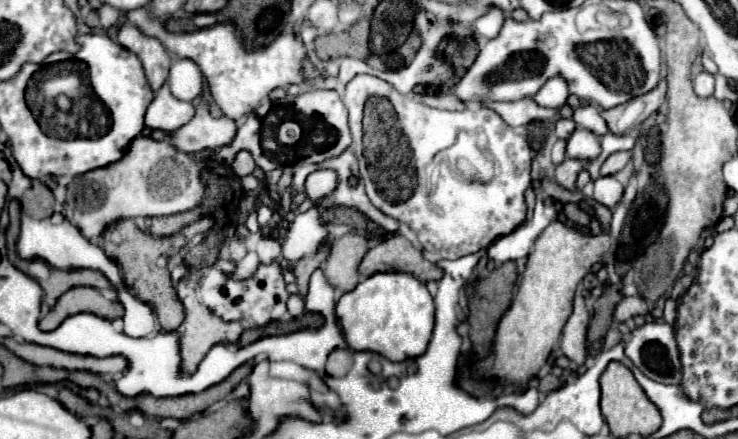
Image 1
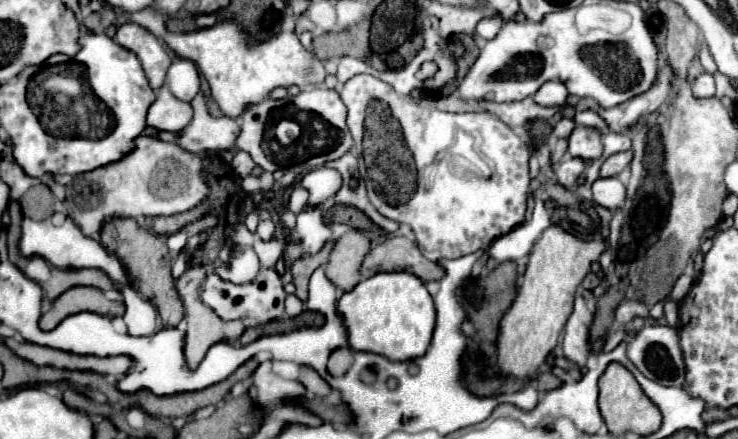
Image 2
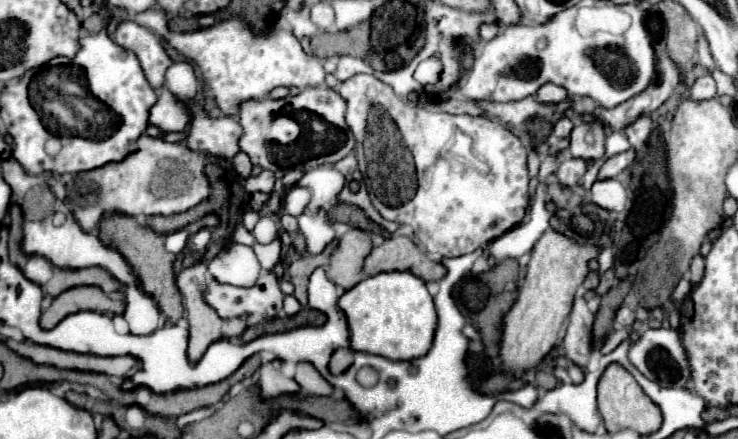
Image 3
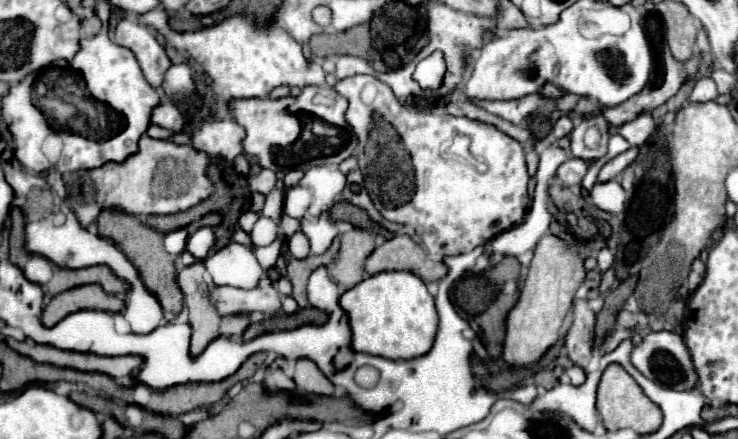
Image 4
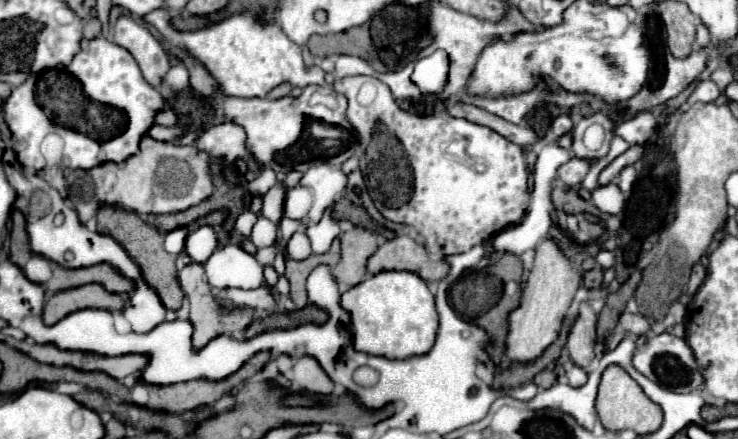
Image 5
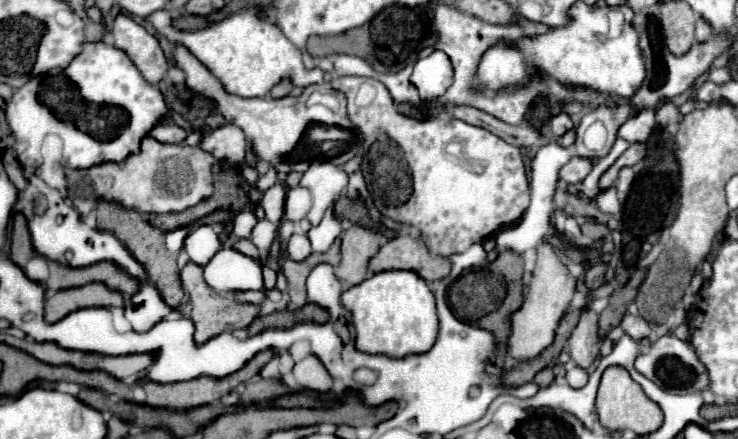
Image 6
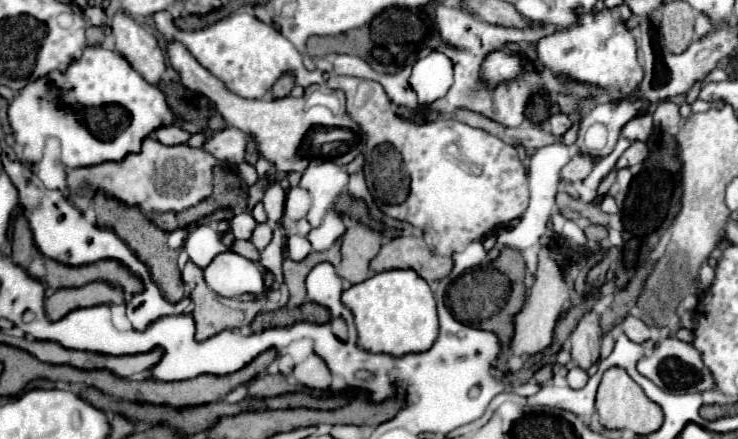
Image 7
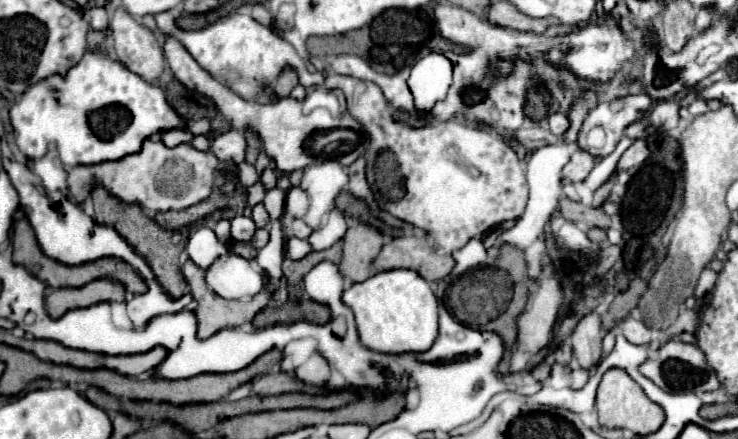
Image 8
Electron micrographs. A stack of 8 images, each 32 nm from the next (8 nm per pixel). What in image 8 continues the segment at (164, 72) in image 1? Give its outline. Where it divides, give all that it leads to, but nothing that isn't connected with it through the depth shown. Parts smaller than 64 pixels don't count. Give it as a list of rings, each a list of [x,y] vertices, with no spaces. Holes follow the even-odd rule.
[[[122,6],[116,8],[110,20],[110,30],[114,36],[116,58],[124,68],[146,82],[152,82],[162,74],[164,54],[152,30],[136,22]]]

